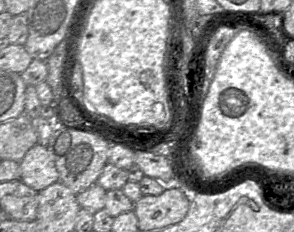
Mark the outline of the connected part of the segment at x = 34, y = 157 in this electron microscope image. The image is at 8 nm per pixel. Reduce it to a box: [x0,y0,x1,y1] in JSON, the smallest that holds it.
[19,144,59,191]

